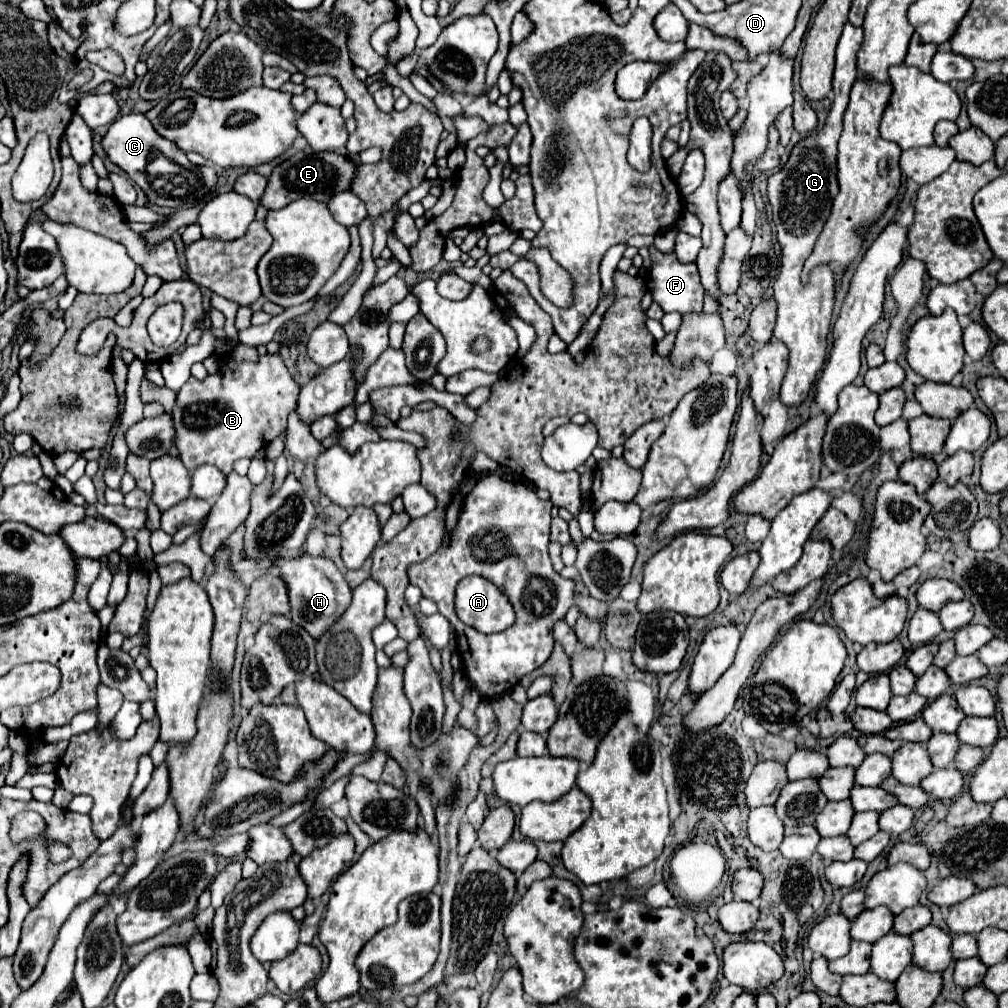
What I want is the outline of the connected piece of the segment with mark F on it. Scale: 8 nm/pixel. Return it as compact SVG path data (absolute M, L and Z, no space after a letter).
M648 247L648 249L650 249L650 259L652 259L652 271L650 271L650 277L648 277L648 287L652 291L654 301L662 307L663 311L668 311L668 313L670 311L678 311L681 315L690 313L690 311L700 313L704 289L702 289L702 283L700 283L700 277L698 277L696 263L684 265L676 259L674 253L662 255L662 253L656 251L656 247Z

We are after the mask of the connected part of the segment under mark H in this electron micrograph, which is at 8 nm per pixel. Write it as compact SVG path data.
M302 555L294 559L274 559L274 569L280 571L282 579L288 583L288 595L290 595L290 617L296 625L304 627L316 641L334 625L334 621L348 609L352 601L352 589L348 589L346 579L338 571L338 567L324 557L312 557Z

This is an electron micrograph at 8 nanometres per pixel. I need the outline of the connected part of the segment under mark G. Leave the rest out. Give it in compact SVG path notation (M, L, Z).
M852 23L844 25L842 37L836 47L836 69L832 77L832 91L834 101L830 113L826 117L826 125L814 133L808 133L802 141L798 141L788 157L788 161L768 177L768 201L772 207L772 219L776 225L776 239L782 249L782 269L778 279L774 281L774 299L778 301L778 319L774 327L774 337L786 343L788 355L788 369L782 379L780 397L786 405L800 405L820 367L826 361L826 345L828 345L828 329L834 305L834 275L828 265L818 265L812 273L808 283L802 283L800 271L806 257L812 253L814 243L830 215L832 201L838 195L838 179L836 179L836 143L842 133L842 113L848 105L850 89L858 77L856 69L856 53L862 45L864 31L862 27L854 27Z

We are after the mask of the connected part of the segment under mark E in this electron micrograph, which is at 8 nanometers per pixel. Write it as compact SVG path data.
M302 151L302 153L296 153L290 159L286 159L274 167L274 171L268 179L266 193L262 195L260 203L268 209L282 209L288 203L302 199L302 197L310 197L314 201L328 203L330 197L334 197L336 193L350 189L350 181L354 181L356 171L358 171L358 165L352 159L338 155L334 151L322 151L322 153Z

